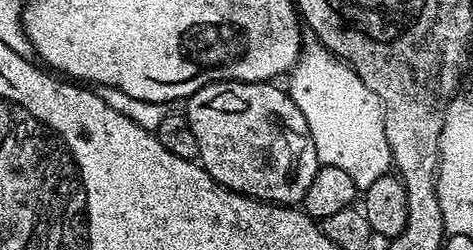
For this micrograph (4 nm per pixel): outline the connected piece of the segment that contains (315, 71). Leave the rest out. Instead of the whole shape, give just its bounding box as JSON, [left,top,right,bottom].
[286,42,393,192]

